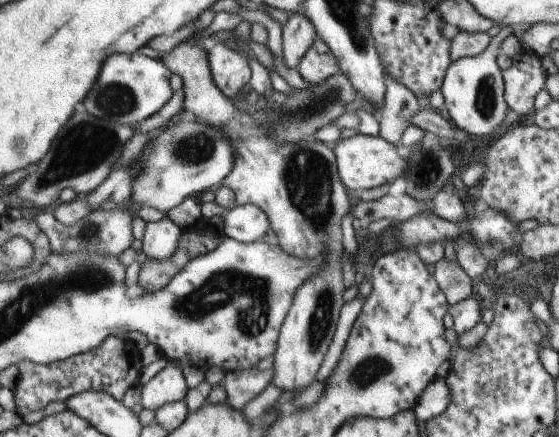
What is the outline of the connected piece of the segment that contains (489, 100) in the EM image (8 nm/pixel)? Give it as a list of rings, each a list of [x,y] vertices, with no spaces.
[[[502,26],[500,32],[491,38],[485,52],[475,56],[465,56],[455,62],[451,61],[441,84],[440,93],[443,95],[447,108],[447,118],[467,135],[487,136],[503,122],[509,108],[504,99],[504,80],[501,69],[496,61],[503,40],[512,34],[516,28]]]

